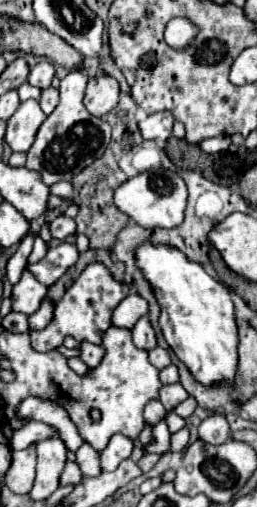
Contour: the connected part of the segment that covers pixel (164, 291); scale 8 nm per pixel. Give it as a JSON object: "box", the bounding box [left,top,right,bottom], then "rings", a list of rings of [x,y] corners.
{"box":[136,244,238,386],"rings":[[[144,244],[136,252],[136,264],[142,268],[146,280],[150,282],[154,296],[160,304],[160,328],[172,352],[178,356],[182,364],[190,370],[192,378],[202,386],[234,386],[236,382],[236,366],[238,366],[238,330],[234,322],[234,304],[228,296],[228,288],[214,280],[200,264],[186,260],[186,256],[168,246],[152,246]]]}

